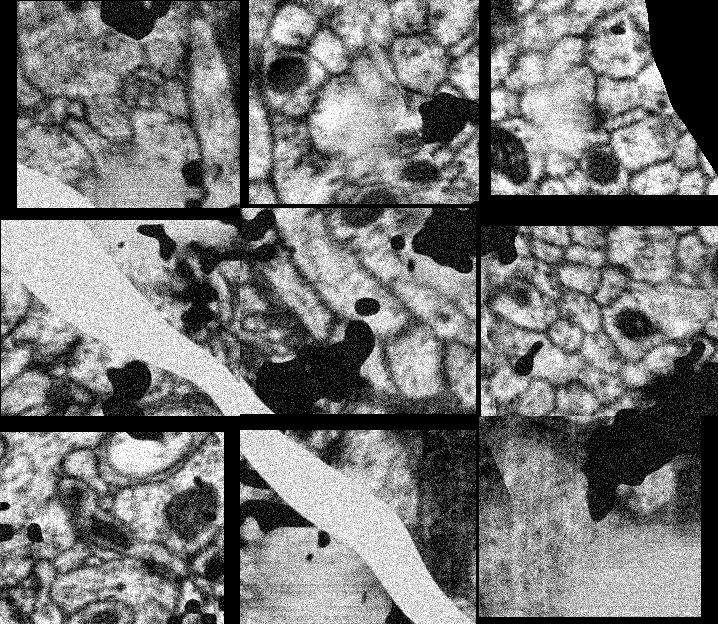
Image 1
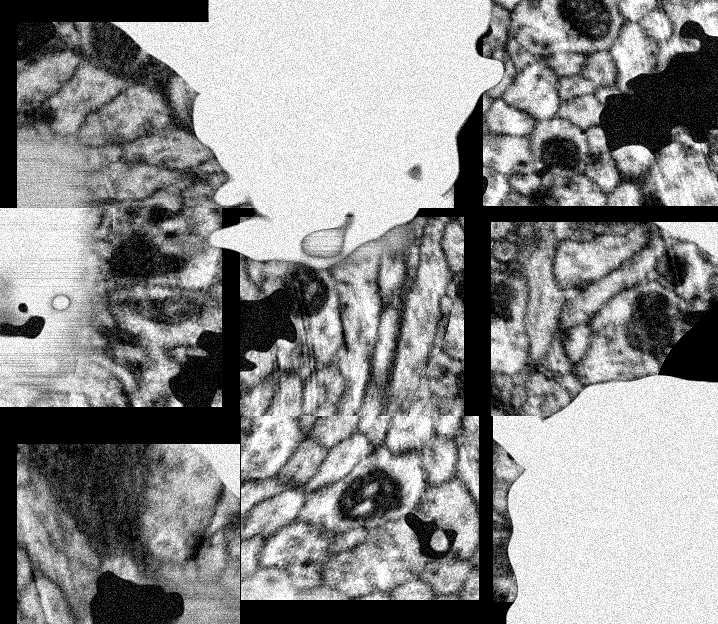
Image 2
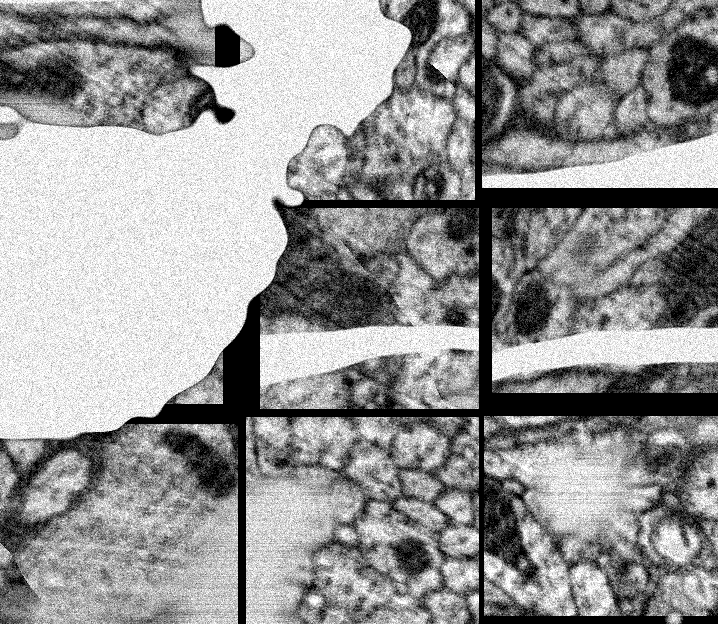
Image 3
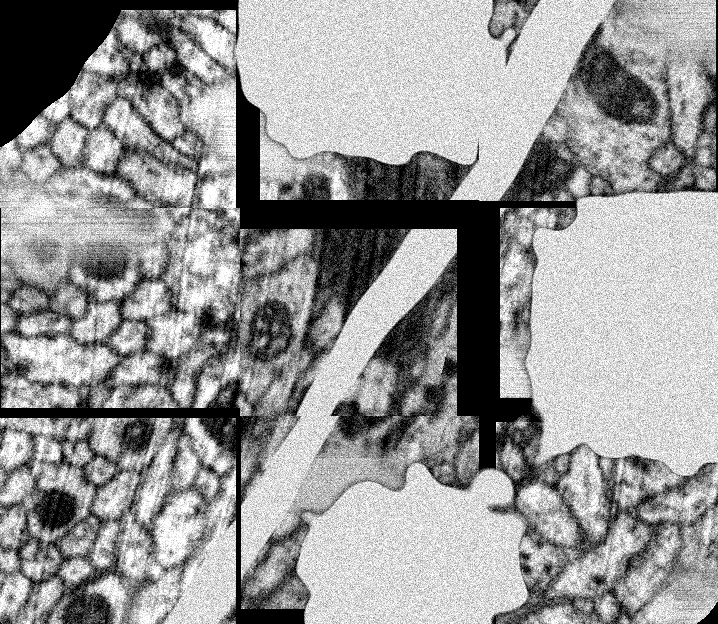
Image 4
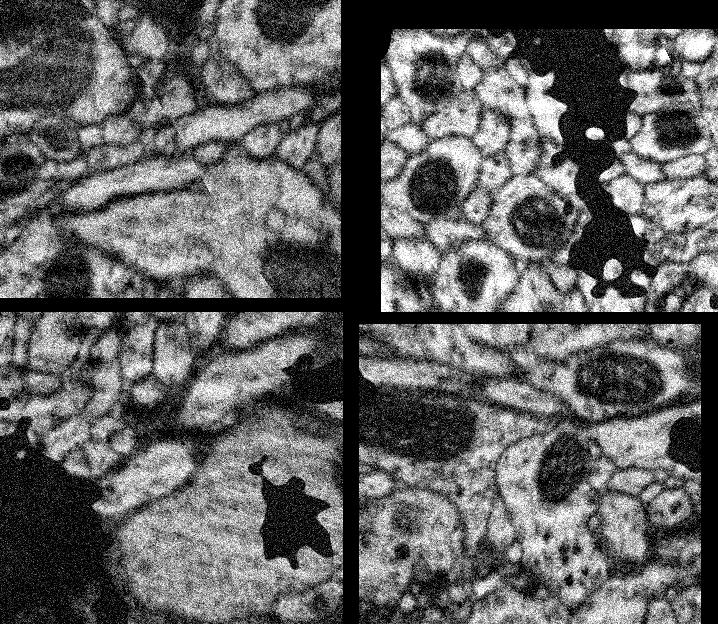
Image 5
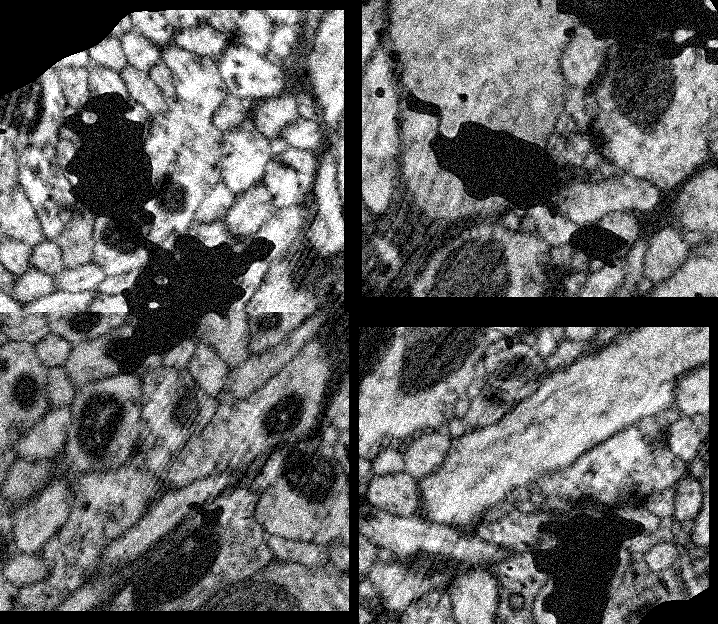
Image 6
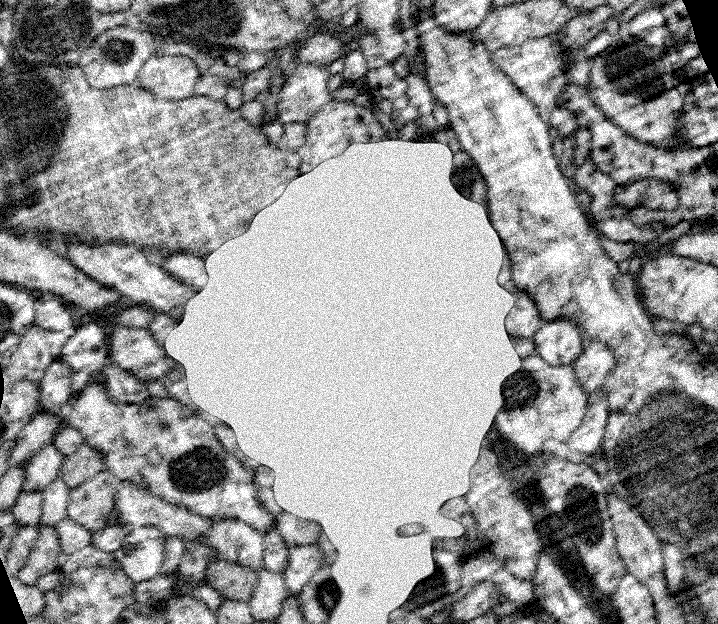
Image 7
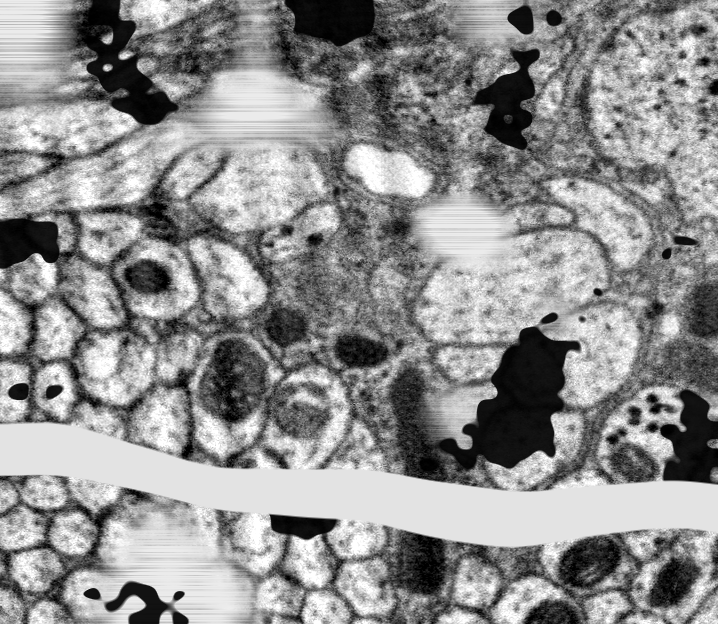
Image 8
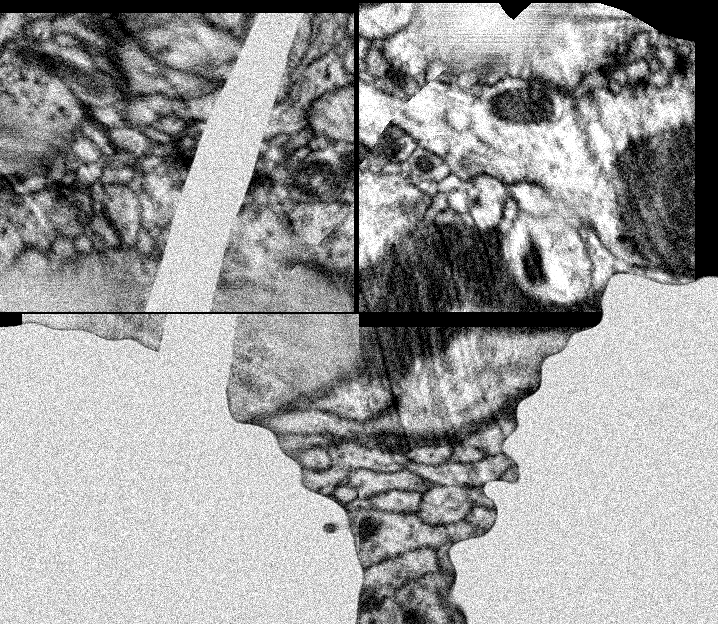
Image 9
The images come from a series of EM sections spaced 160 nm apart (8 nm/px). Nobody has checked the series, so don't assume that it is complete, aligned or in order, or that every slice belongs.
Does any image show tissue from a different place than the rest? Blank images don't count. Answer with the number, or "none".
8

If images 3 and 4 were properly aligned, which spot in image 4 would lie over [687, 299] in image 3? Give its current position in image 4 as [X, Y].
[421, 323]

